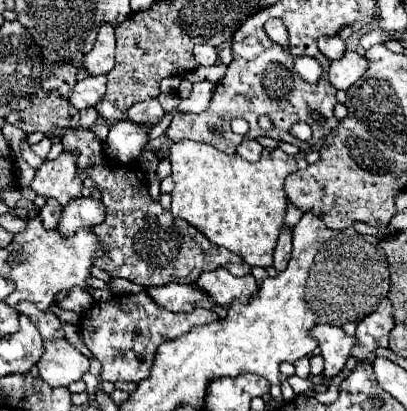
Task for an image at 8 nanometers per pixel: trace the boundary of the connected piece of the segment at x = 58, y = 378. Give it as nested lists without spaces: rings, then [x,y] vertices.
[[[57,339],[45,343],[45,353],[41,355],[37,367],[41,379],[47,381],[51,387],[67,387],[89,371],[89,359],[65,339]]]

